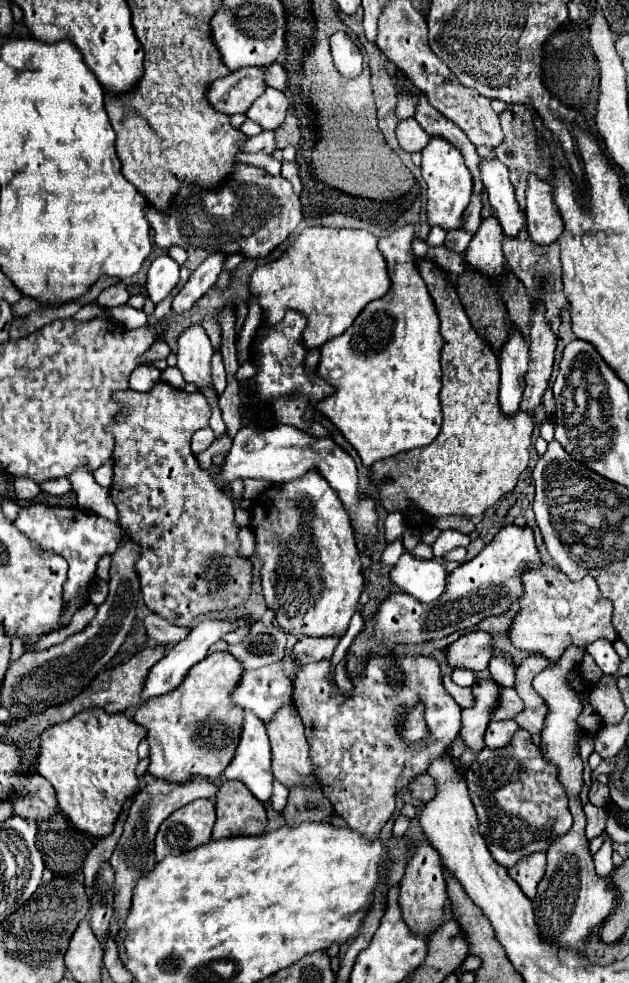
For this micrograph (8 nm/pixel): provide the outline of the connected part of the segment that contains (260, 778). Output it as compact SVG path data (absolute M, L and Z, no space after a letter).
M246 710L244 730L236 748L236 756L224 770L226 780L240 780L260 800L268 802L272 796L272 752L266 726L256 714Z

